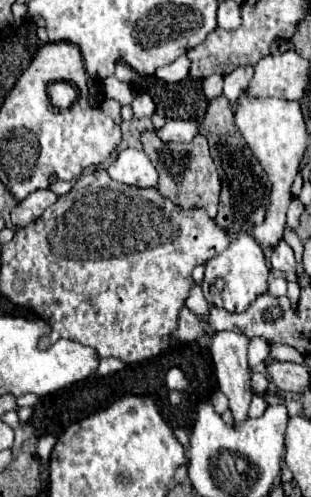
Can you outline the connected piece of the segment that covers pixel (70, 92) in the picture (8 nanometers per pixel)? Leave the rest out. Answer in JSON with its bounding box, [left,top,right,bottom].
[49,82,78,108]

